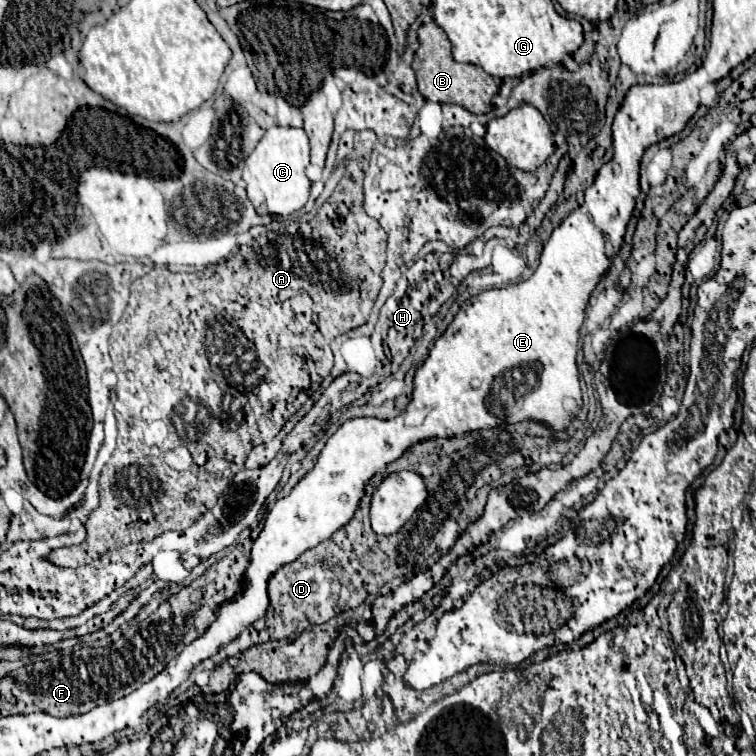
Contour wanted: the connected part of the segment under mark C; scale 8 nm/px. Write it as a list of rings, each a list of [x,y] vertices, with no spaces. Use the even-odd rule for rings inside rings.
[[[273,126],[265,132],[253,154],[247,158],[243,168],[243,180],[247,182],[247,196],[255,206],[257,214],[277,214],[277,216],[291,216],[293,212],[301,210],[309,200],[311,182],[305,176],[305,168],[309,166],[309,138],[301,128],[283,128]]]

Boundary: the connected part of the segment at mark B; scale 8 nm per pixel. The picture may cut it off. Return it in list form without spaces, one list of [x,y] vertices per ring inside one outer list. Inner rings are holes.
[[[435,22],[423,24],[419,28],[419,50],[415,52],[413,68],[417,72],[419,92],[427,100],[439,102],[439,104],[457,104],[473,114],[491,112],[491,100],[499,92],[499,86],[489,74],[485,74],[483,68],[475,64],[455,62],[451,56],[451,42],[447,40],[447,34]],[[485,76],[487,76],[487,90],[485,90]]]

